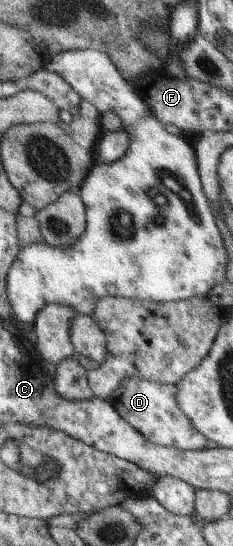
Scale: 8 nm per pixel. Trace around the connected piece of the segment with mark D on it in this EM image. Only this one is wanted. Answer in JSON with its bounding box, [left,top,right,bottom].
[109,377,210,451]

